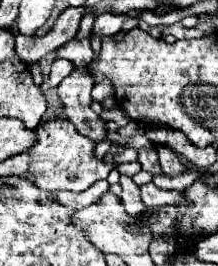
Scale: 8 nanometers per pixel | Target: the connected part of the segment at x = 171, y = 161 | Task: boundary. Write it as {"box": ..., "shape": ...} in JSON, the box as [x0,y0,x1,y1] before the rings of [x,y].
{"box":[157,147,187,175],"shape":[[[159,147],[157,153],[159,153],[159,163],[165,175],[181,175],[183,171],[187,171],[183,161],[169,147]]]}

